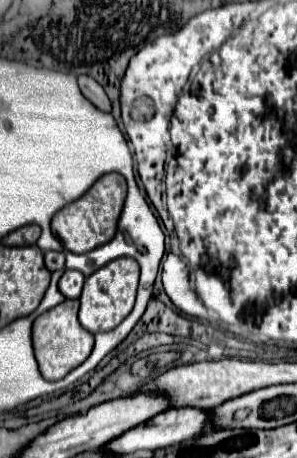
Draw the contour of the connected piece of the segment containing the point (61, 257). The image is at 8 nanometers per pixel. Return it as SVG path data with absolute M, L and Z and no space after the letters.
M47 251L45 253L45 265L49 271L65 269L65 253L63 251Z

